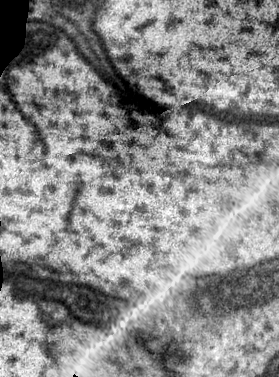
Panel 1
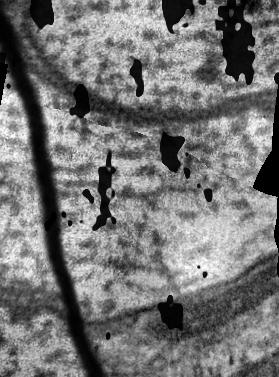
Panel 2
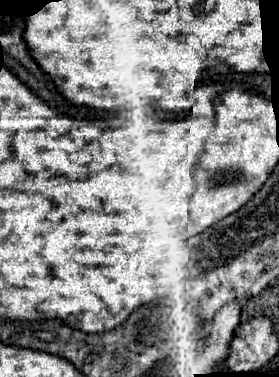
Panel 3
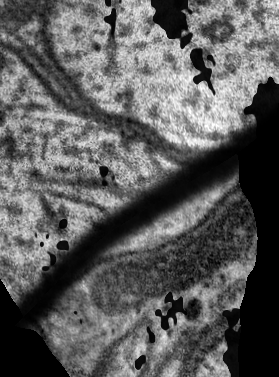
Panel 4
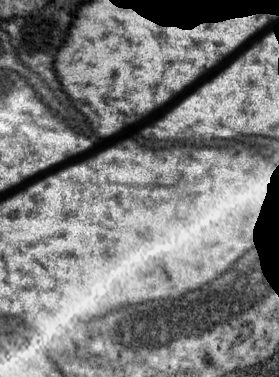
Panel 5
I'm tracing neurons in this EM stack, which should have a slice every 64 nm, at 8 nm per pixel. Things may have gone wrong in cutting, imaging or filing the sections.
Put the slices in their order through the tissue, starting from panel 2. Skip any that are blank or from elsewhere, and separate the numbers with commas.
2, 1, 5, 4, 3

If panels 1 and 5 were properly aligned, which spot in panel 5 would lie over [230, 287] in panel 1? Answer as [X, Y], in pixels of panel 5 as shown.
[167, 318]

